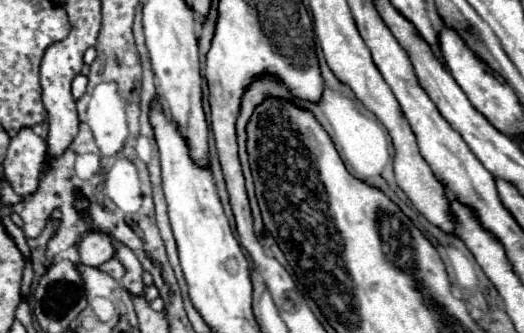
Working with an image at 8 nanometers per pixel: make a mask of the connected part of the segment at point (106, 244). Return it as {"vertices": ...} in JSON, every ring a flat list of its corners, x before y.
{"vertices":[[89,232,79,244,79,264,101,266,107,260,115,258,113,240,105,232]]}

